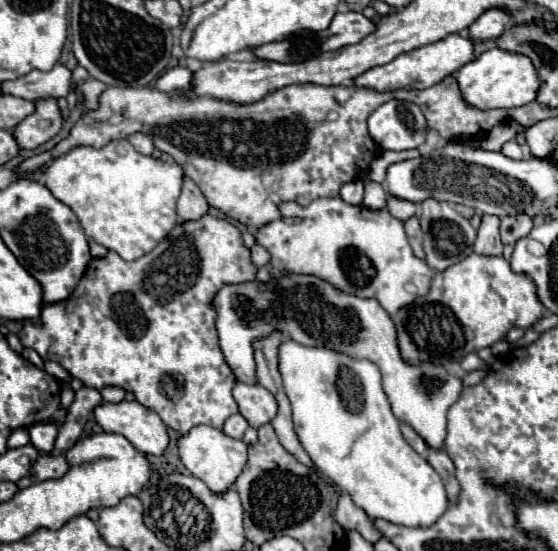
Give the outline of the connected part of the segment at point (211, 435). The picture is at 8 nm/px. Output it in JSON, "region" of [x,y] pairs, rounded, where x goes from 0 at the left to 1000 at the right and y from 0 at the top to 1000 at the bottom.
{"region":[[[348,773],[337,788],[330,788],[319,802],[319,820],[323,820],[323,835],[326,842],[351,864],[358,868],[384,897],[401,897],[409,893],[423,868],[430,864],[430,857],[441,846],[441,831],[444,831],[444,809],[434,799],[412,795],[401,784],[380,777],[380,773]]]}

